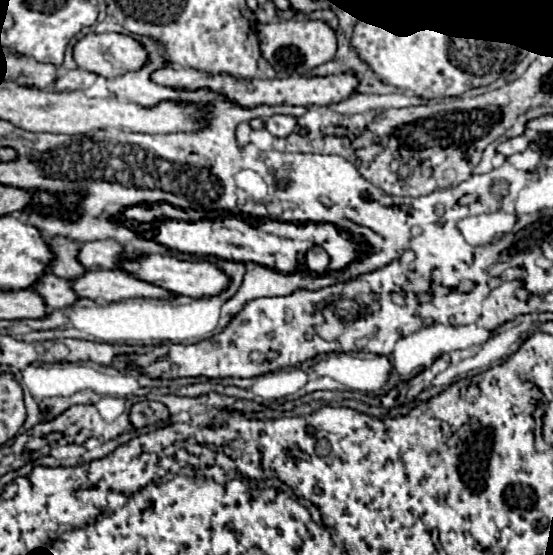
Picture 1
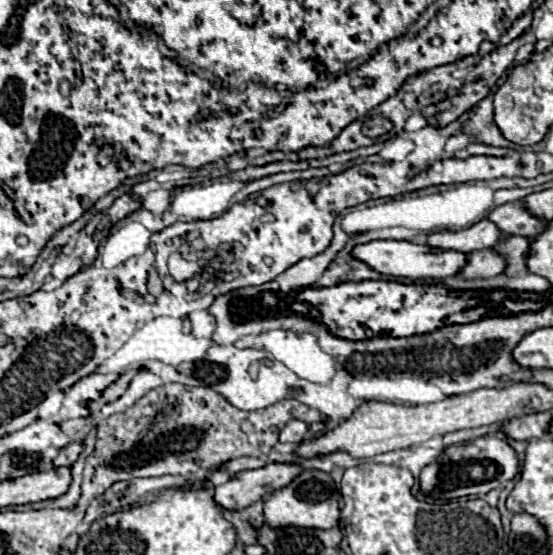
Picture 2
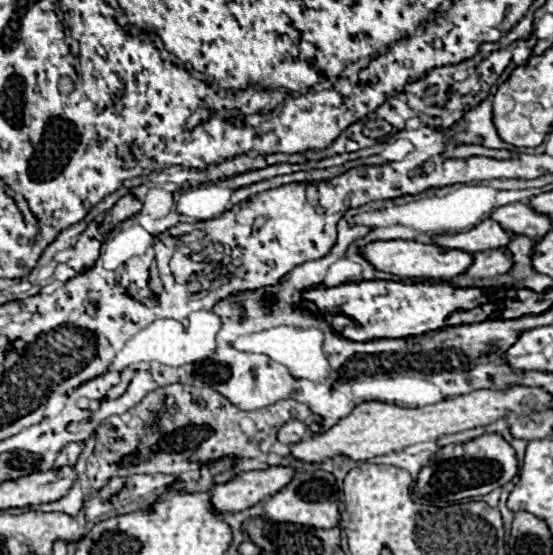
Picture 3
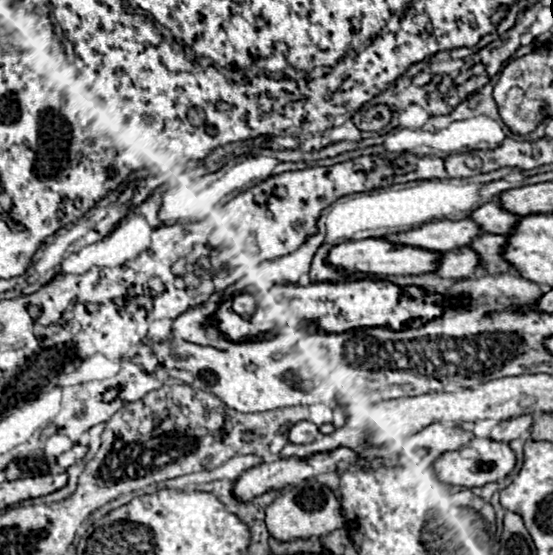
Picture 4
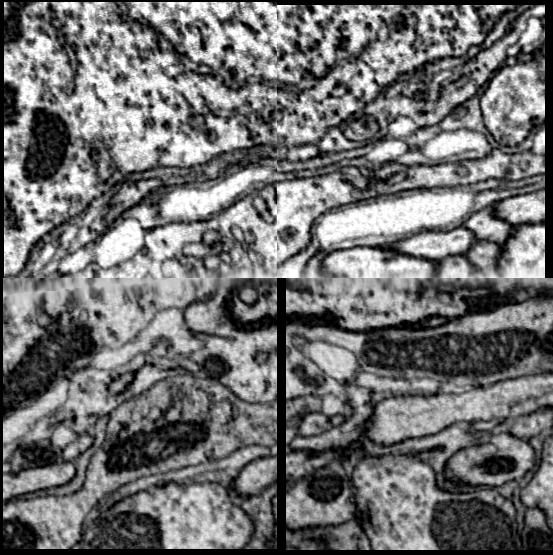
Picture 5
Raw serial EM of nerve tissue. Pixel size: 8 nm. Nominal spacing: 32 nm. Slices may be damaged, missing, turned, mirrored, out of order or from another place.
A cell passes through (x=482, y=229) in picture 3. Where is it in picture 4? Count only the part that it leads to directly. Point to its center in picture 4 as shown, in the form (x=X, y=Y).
(x=439, y=237)

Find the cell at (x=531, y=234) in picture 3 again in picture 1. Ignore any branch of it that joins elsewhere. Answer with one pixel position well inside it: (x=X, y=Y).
(x=57, y=292)

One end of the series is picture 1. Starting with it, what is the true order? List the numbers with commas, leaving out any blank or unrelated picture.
1, 4, 5, 2, 3

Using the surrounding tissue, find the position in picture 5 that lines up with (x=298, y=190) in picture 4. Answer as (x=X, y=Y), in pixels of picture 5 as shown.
(x=286, y=198)

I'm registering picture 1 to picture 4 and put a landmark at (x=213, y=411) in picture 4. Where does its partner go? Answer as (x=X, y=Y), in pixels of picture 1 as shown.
(x=366, y=162)

